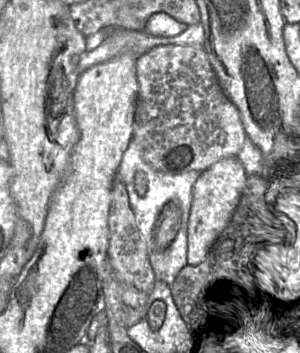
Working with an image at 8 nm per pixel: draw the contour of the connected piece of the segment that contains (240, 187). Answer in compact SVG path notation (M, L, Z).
M237 157L219 160L202 171L192 190L187 228L187 264L198 265L209 254L218 236L232 221L247 184L247 175Z

